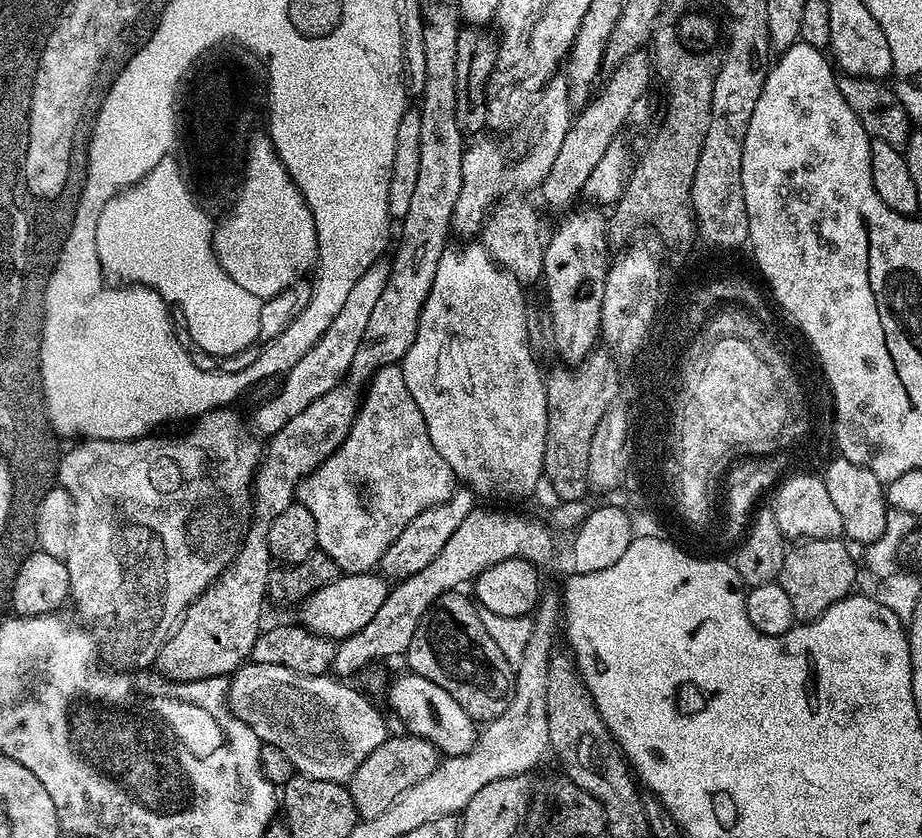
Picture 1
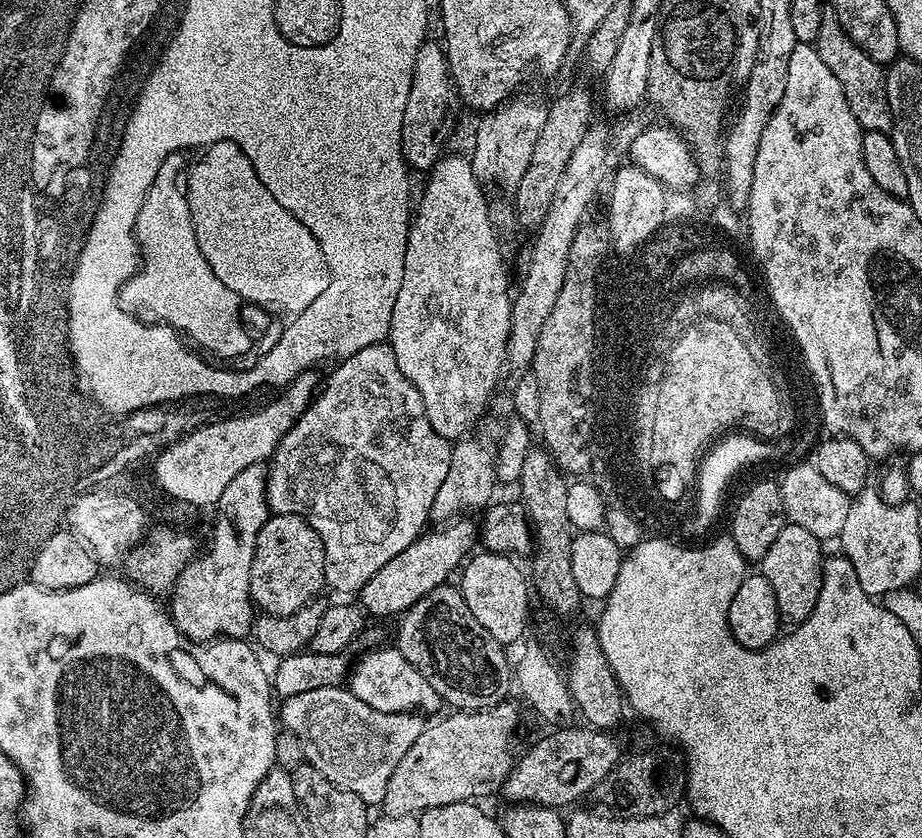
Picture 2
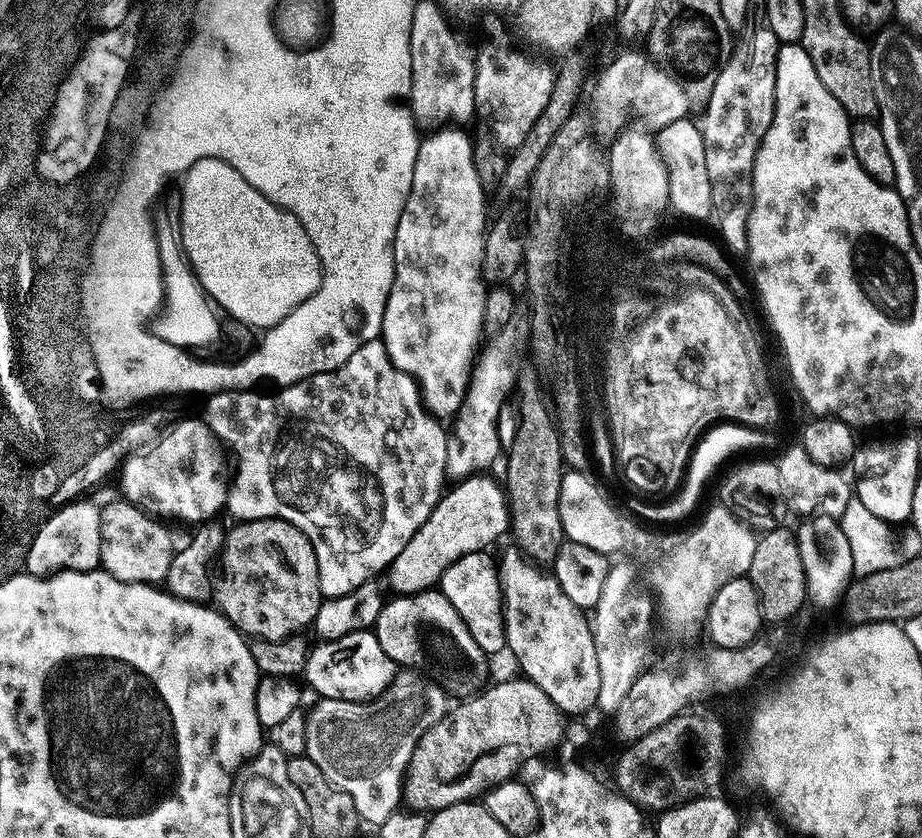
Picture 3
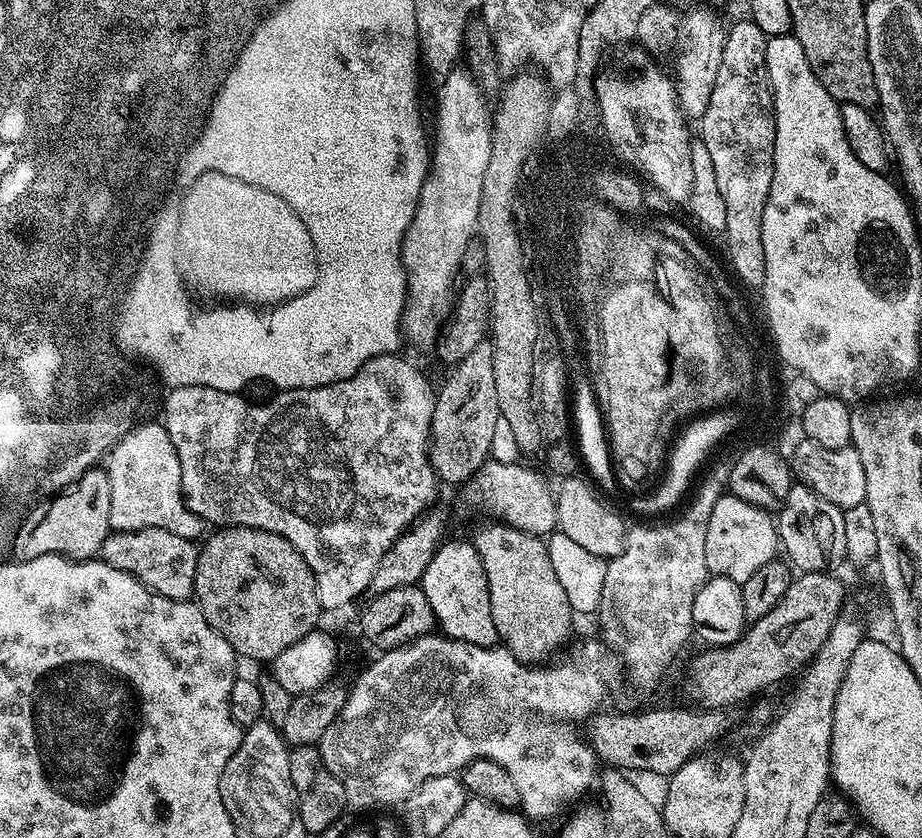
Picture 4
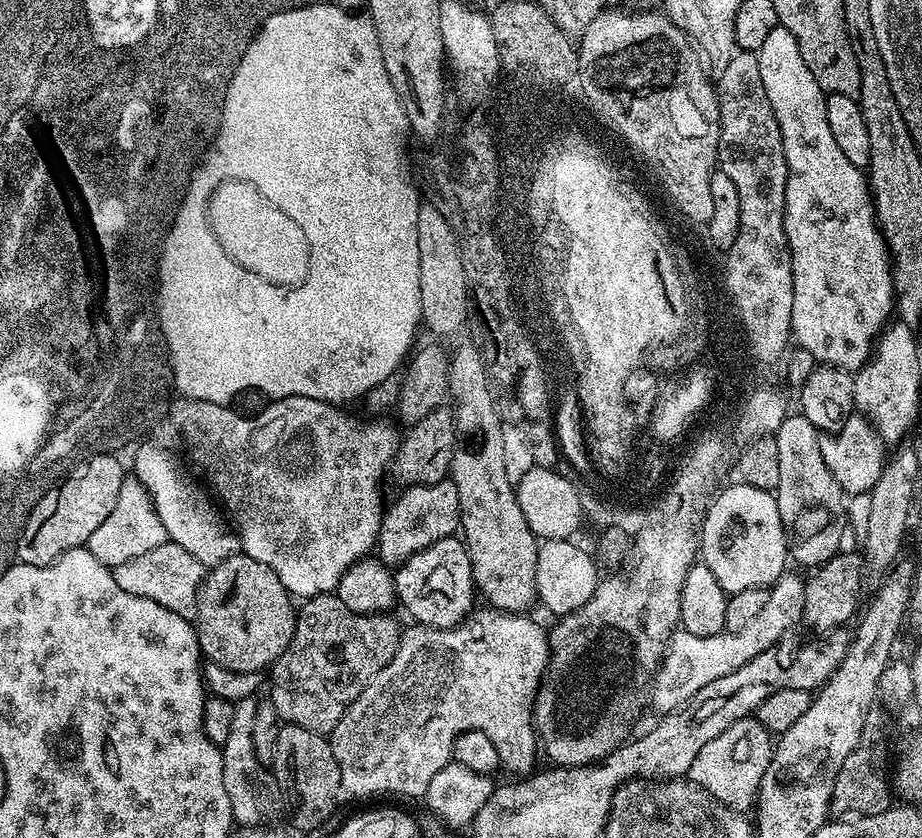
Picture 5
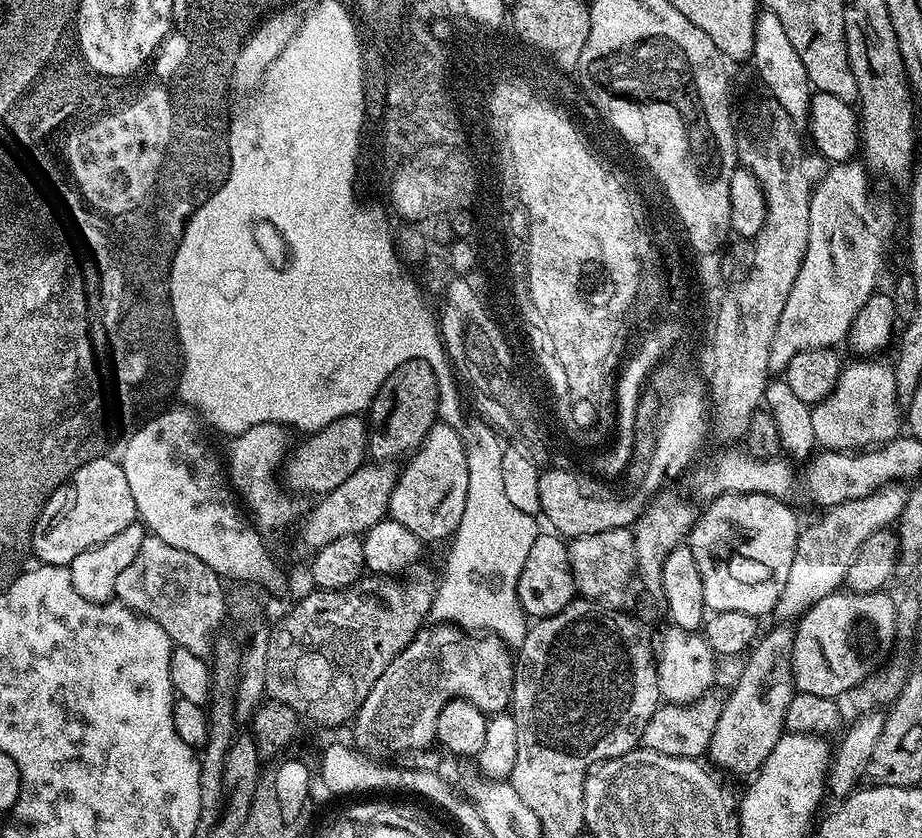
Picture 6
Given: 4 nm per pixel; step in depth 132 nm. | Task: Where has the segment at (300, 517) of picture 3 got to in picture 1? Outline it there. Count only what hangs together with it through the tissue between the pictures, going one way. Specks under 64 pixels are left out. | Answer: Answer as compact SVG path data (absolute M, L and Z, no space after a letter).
M391 364L372 377L348 436L334 454L301 480L296 488L296 500L314 514L319 551L325 552L341 573L360 574L366 568L364 556L380 557L422 510L449 500L457 484L446 458L442 458L442 454L434 450L434 442L430 442L426 418L422 418L418 402L414 402L410 390L406 390L403 367Z

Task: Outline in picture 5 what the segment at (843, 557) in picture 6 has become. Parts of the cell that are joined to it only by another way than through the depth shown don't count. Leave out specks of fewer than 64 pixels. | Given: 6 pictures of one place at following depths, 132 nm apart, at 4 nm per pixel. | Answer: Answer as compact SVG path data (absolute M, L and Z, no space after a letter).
M786 572L771 585L767 602L753 621L740 632L722 631L716 635L690 634L684 629L673 632L668 649L649 691L649 703L659 715L668 715L685 707L703 686L708 686L723 675L736 672L739 666L758 654L769 651L790 628L800 624L804 616L805 581L791 572Z

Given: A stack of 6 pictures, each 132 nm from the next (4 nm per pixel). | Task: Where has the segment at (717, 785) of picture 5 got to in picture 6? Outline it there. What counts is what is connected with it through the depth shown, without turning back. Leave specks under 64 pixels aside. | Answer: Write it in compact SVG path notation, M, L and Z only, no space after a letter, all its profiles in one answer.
M788 626L776 627L780 628L774 629L769 636L763 635L743 661L740 681L733 686L732 693L727 693L708 747L707 755L712 756L713 762L736 776L751 777L759 772L766 758L770 758L770 750L774 750L786 731L784 719L794 695L791 662L794 632Z

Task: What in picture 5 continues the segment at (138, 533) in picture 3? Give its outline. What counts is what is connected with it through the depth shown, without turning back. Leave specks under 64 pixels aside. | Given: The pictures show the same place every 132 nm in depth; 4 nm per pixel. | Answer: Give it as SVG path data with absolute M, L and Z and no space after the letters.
M169 542L138 558L130 558L130 562L122 562L112 569L112 573L114 582L118 582L122 590L150 598L158 602L158 606L166 606L166 610L179 616L191 617L196 610L196 599L206 575L206 568L198 562L198 558L194 558L194 554Z

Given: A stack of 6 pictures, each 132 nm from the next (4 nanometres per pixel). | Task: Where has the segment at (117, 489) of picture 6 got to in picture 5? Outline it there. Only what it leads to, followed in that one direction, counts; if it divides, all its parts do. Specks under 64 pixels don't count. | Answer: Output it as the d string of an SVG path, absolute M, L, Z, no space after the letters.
M116 454L87 457L77 476L61 490L60 496L54 498L51 495L43 500L36 515L32 516L23 543L18 547L19 558L31 564L45 565L62 550L87 545L90 534L110 518L110 510L114 510L114 502L118 502L118 490L122 490L122 482L126 478L120 458Z

